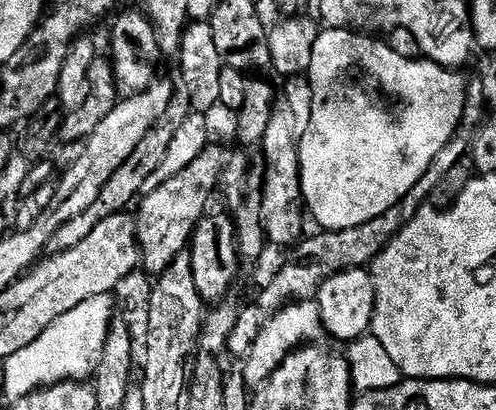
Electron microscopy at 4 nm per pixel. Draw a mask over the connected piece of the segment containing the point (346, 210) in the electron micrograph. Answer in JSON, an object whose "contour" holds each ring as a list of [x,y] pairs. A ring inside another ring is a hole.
{"contour":[[[330,28],[320,29],[316,38],[316,44],[313,45],[312,66],[309,71],[309,81],[311,86],[311,107],[309,115],[311,119],[307,122],[307,131],[302,132],[298,139],[300,156],[300,188],[303,190],[303,201],[305,210],[312,218],[315,217],[316,227],[323,230],[344,230],[345,228],[357,228],[361,224],[369,224],[369,220],[377,220],[377,216],[387,214],[397,205],[425,176],[425,172],[433,164],[433,160],[449,144],[457,124],[461,120],[461,112],[465,108],[467,99],[468,79],[463,79],[458,69],[438,66],[436,62],[430,60],[402,59],[401,56],[387,47],[386,41],[379,42],[375,36],[368,36],[363,32],[354,30],[333,30]]]}

